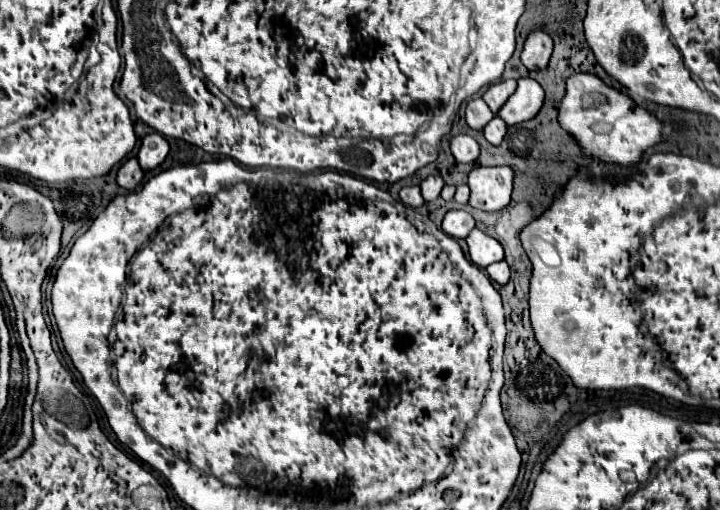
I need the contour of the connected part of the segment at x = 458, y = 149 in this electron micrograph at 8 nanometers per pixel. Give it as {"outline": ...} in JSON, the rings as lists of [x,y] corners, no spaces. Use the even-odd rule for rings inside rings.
{"outline":[[[459,134],[451,140],[451,152],[457,162],[475,162],[479,158],[479,144],[471,136]]]}

